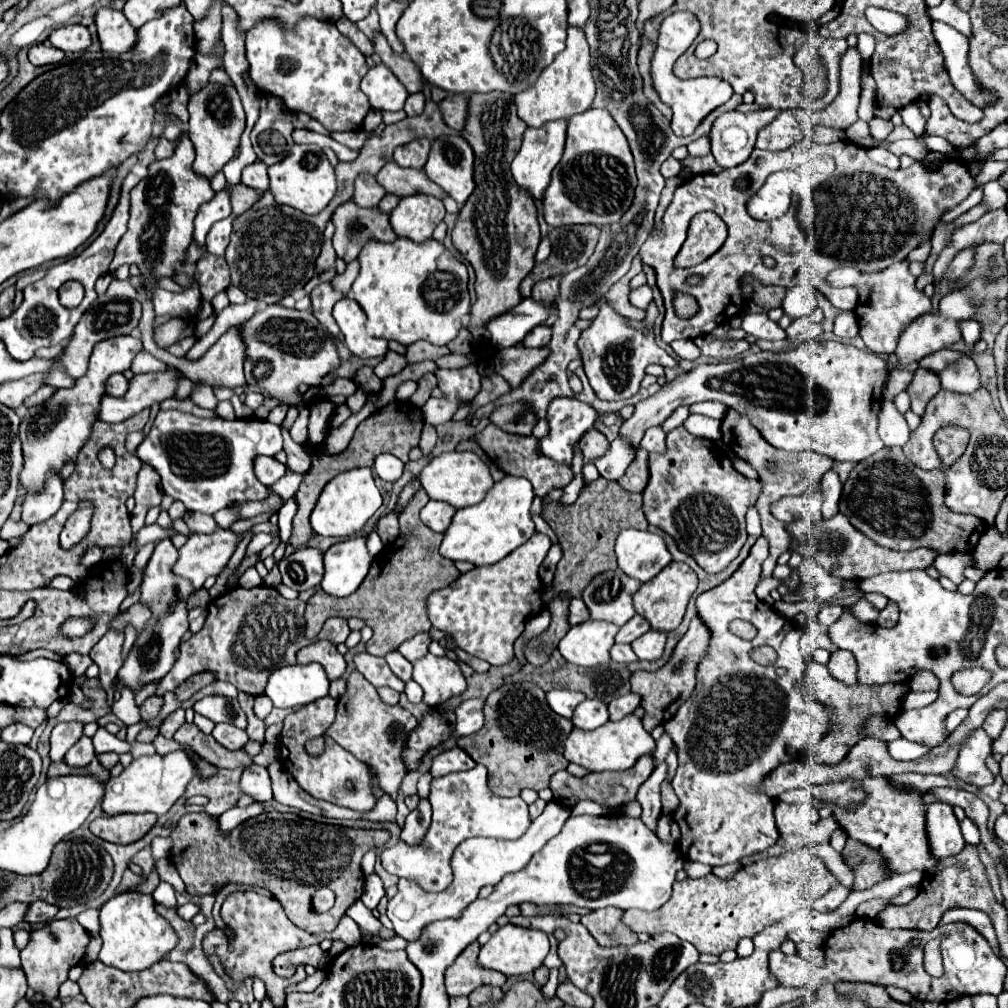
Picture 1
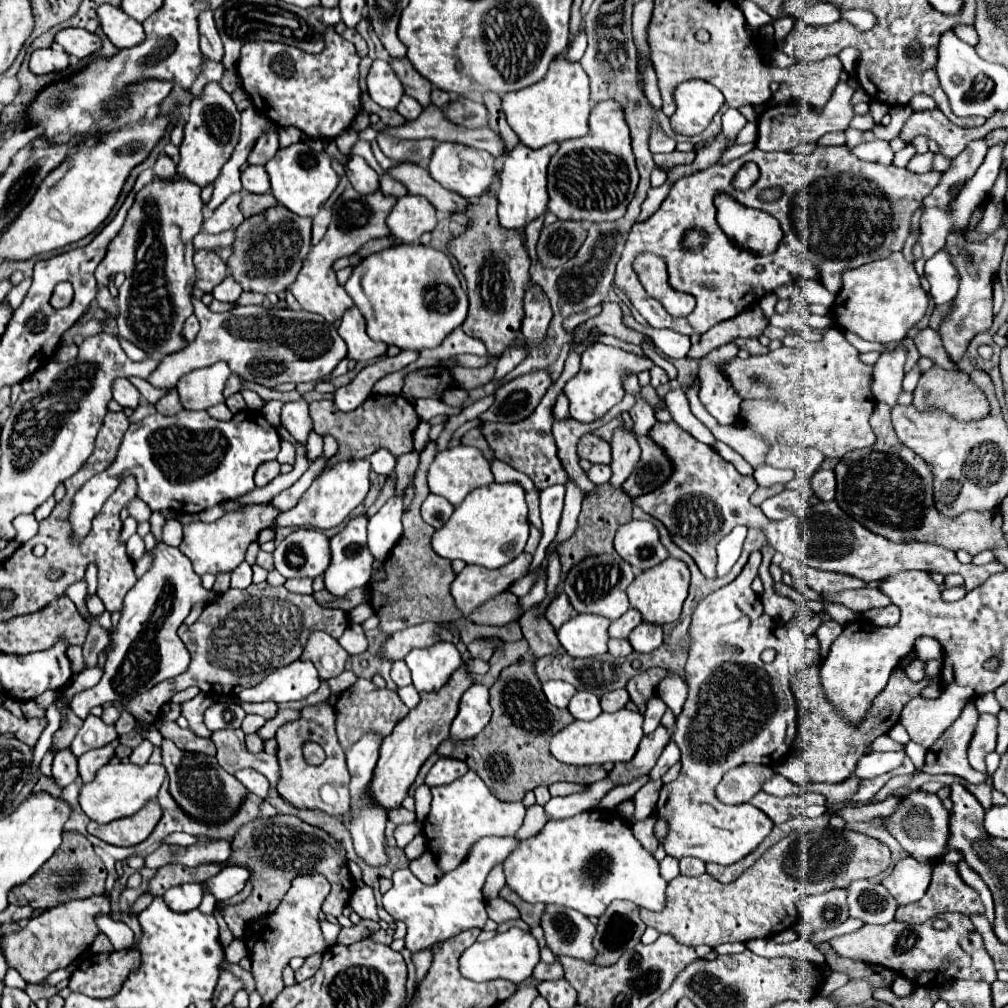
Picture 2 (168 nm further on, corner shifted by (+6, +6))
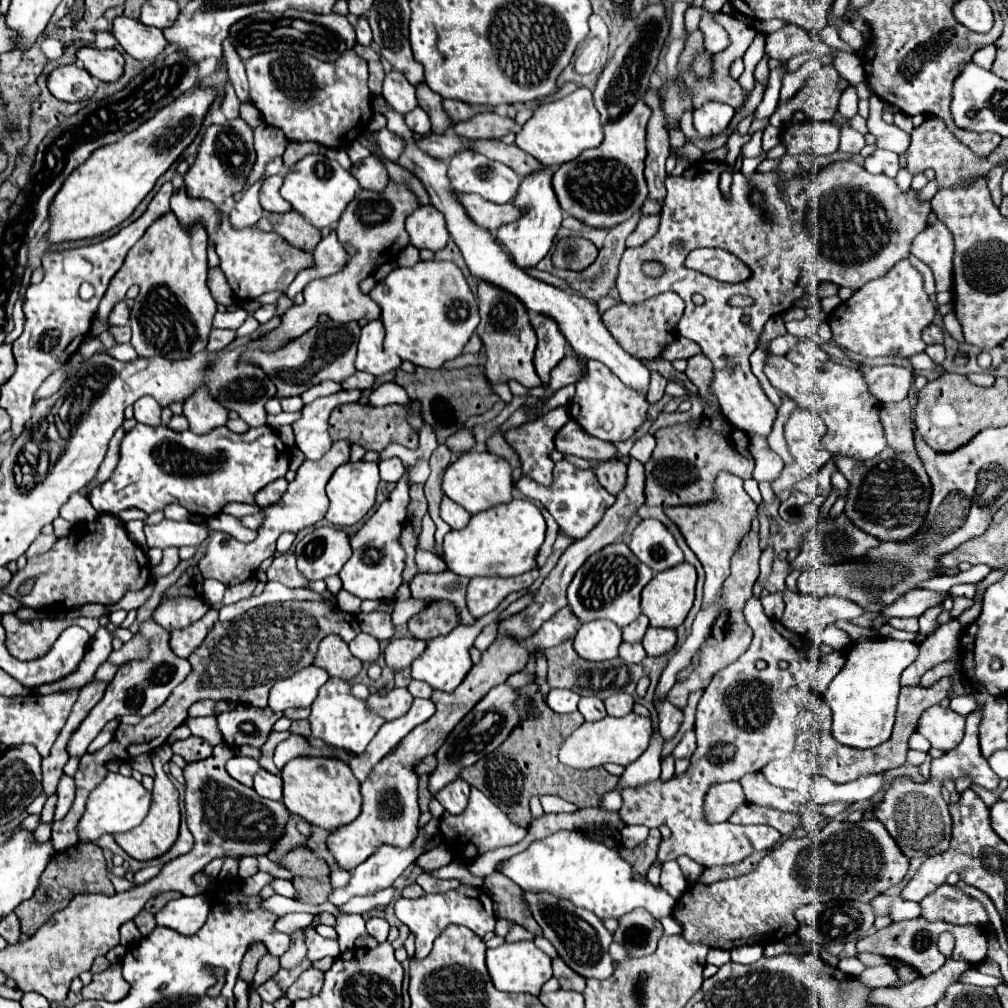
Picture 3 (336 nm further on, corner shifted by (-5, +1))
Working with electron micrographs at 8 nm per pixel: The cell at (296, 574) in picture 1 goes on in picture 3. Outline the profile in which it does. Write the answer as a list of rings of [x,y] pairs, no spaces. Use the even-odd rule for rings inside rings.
[[[317,528],[295,546],[297,568],[307,580],[325,580],[337,576],[351,558],[349,538],[337,528]]]

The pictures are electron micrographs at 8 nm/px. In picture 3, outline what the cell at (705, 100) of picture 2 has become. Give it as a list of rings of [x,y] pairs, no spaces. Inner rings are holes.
[[[707,102],[701,108],[693,110],[693,126],[699,136],[715,136],[729,126],[733,114],[735,110],[729,104]]]

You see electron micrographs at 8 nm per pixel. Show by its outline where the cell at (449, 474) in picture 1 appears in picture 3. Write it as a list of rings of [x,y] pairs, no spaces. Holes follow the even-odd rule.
[[[463,452],[459,460],[449,464],[447,468],[443,476],[443,492],[471,514],[477,514],[501,502],[511,502],[513,500],[511,466],[491,452]]]

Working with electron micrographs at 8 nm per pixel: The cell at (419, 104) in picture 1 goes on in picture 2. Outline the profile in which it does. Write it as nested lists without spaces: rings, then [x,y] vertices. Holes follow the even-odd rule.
[[[404,95],[404,97],[402,97],[402,101],[398,103],[396,111],[398,111],[406,121],[412,121],[412,119],[416,119],[416,117],[422,113],[422,107],[418,105],[418,101],[414,101],[412,97]]]

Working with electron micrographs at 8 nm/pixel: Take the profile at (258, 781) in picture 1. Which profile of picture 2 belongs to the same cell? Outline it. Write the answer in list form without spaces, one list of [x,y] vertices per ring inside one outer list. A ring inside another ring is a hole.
[[[254,769],[238,771],[238,773],[236,773],[236,779],[238,779],[250,793],[254,793],[254,795],[258,795],[258,797],[262,797],[262,799],[268,797],[268,787],[270,787],[270,783],[268,783],[266,777],[262,777],[258,771],[254,771]]]

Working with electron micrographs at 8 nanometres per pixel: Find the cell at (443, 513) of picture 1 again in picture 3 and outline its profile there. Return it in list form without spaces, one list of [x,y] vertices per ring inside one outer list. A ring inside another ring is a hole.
[[[443,496],[443,500],[441,500],[439,514],[441,514],[441,518],[443,518],[453,530],[465,528],[465,524],[467,524],[469,518],[471,518],[471,514],[469,514],[465,508],[461,508],[457,502],[453,502],[453,500],[447,498],[447,496]]]

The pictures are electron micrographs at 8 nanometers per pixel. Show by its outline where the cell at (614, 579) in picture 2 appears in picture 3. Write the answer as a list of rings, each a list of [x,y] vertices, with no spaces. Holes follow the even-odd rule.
[[[623,542],[609,544],[603,550],[599,550],[597,554],[589,556],[585,566],[581,566],[581,570],[577,570],[573,582],[569,584],[569,590],[567,590],[569,606],[581,622],[607,618],[607,620],[613,620],[619,628],[623,628],[623,626],[631,624],[633,620],[637,620],[637,616],[641,616],[641,608],[639,608],[641,590],[645,588],[645,584],[651,578],[653,578],[653,572],[649,570],[649,566],[643,566],[631,554],[627,544],[623,544]]]

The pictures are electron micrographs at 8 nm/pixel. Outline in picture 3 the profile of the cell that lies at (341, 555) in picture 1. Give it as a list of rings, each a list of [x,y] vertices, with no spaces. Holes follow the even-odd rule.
[[[409,472],[397,482],[395,490],[389,498],[377,508],[377,512],[359,528],[359,532],[351,538],[353,556],[339,572],[343,588],[353,596],[365,598],[391,598],[393,592],[401,584],[401,572],[405,566],[405,552],[399,544],[399,534],[405,526],[405,510],[409,504]]]

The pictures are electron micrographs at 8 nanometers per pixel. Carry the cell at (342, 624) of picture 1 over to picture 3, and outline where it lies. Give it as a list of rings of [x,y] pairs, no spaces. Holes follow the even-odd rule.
[[[287,600],[287,602],[275,602],[275,604],[263,604],[257,608],[251,608],[243,616],[231,620],[231,622],[215,622],[213,630],[205,636],[205,642],[193,650],[193,654],[187,658],[193,666],[191,674],[171,692],[171,696],[149,716],[141,718],[135,726],[121,724],[117,728],[115,738],[101,748],[95,754],[85,754],[79,762],[79,770],[75,774],[75,786],[77,796],[67,812],[67,816],[61,822],[53,822],[53,844],[55,850],[65,852],[71,848],[77,838],[77,822],[81,820],[81,814],[85,812],[85,802],[89,792],[103,780],[103,766],[107,760],[131,760],[139,754],[149,754],[151,750],[165,744],[169,734],[185,722],[187,710],[193,702],[203,698],[213,700],[227,700],[235,704],[251,704],[257,708],[267,706],[267,694],[271,686],[287,678],[305,666],[309,666],[315,658],[317,644],[329,636],[337,634],[345,642],[351,642],[361,632],[357,616],[343,612],[343,610],[331,610],[323,602],[299,602],[299,600]]]

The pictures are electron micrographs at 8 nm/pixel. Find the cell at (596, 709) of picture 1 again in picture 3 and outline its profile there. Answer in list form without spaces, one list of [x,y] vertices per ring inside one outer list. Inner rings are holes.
[[[593,696],[581,698],[581,702],[579,702],[579,712],[583,714],[583,718],[585,718],[587,722],[603,720],[603,718],[607,716],[603,700],[601,700],[601,698],[593,698]]]

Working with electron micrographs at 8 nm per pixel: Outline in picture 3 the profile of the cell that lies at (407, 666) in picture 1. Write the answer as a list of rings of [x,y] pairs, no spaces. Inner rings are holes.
[[[411,680],[409,692],[413,696],[417,696],[417,698],[429,698],[431,696],[431,686],[425,684],[425,682],[421,682],[421,680]]]

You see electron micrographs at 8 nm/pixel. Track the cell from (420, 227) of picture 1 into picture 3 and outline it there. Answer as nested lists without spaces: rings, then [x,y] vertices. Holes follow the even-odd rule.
[[[419,206],[405,222],[407,234],[415,248],[429,248],[437,252],[449,240],[449,232],[445,226],[445,216],[433,206]]]

